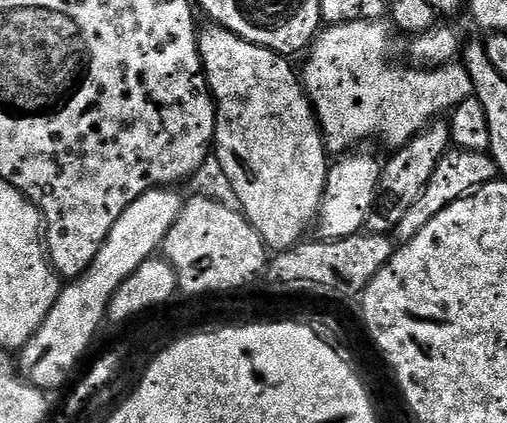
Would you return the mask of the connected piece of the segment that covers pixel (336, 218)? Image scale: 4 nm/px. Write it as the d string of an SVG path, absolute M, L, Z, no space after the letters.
M351 152L340 157L343 158L340 162L332 161L327 171L325 192L319 205L317 230L319 226L318 237L328 242L360 233L366 227L367 217L375 203L381 169L380 159L375 159L371 154L355 153L359 152Z

